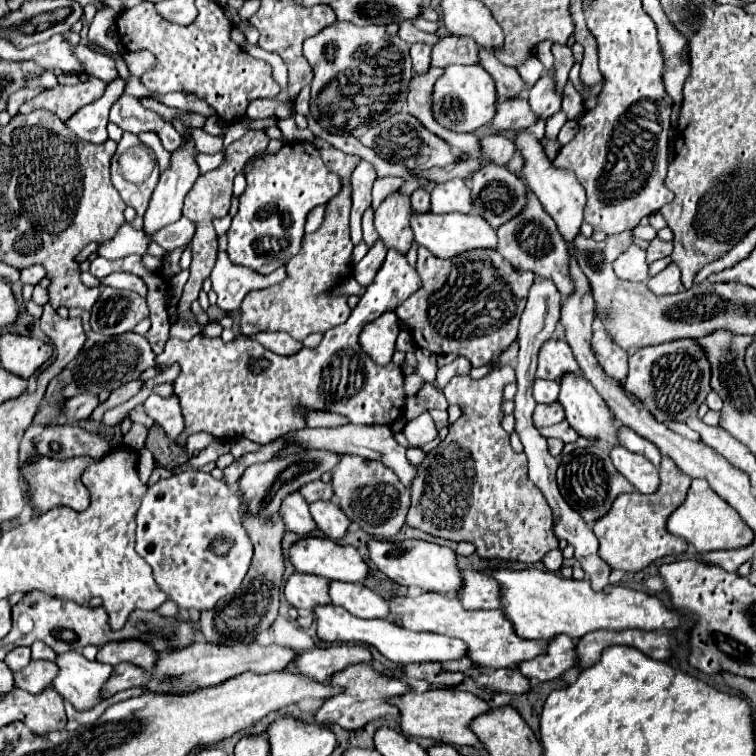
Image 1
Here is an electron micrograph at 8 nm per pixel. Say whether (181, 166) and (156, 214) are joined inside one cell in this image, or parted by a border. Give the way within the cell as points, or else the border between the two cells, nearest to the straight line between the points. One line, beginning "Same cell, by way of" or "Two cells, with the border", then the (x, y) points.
Same cell, by way of (179, 193)

